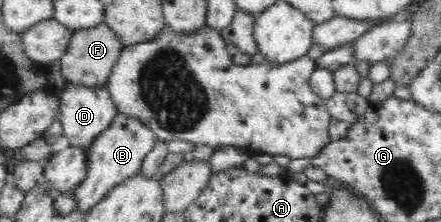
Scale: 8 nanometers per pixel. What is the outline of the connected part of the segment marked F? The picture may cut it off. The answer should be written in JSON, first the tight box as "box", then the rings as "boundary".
{"box":[59,22,124,87],"boundary":[[[105,22],[89,30],[79,30],[74,33],[65,55],[59,60],[63,75],[71,84],[97,87],[104,86],[111,77],[115,64],[121,57],[124,43],[122,39]]]}

